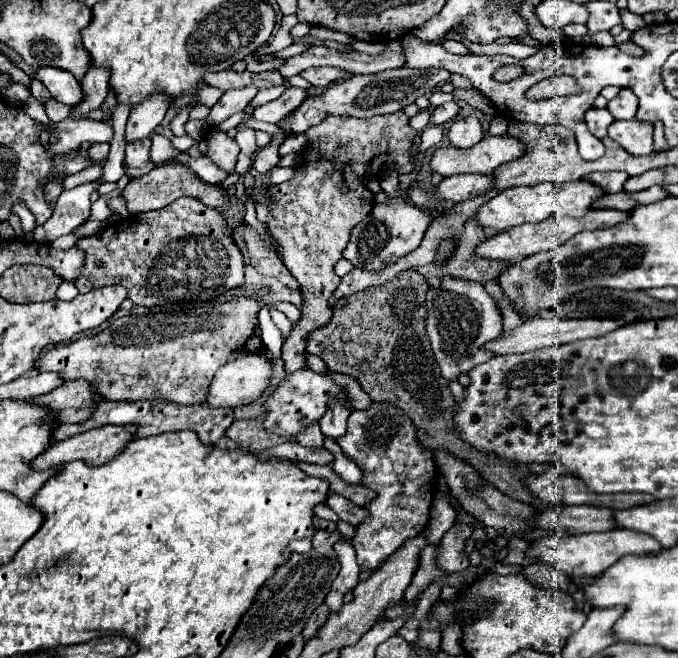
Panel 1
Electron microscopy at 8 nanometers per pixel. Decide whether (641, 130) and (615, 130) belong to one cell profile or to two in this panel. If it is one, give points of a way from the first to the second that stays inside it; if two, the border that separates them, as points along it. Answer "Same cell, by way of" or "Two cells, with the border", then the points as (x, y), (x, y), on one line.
Same cell, by way of (629, 129)

